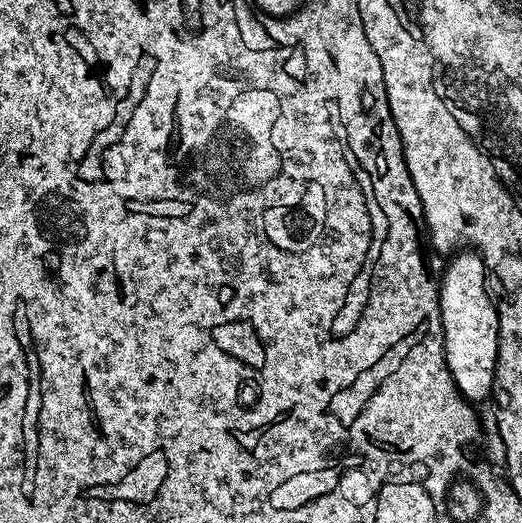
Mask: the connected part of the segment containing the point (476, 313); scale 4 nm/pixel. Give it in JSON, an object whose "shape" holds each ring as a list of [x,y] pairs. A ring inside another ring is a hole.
{"shape":[[[459,251],[441,273],[439,310],[443,324],[443,354],[455,385],[465,400],[480,403],[492,396],[495,387],[495,364],[499,354],[499,310],[487,294],[489,274],[483,259],[475,251]]]}

